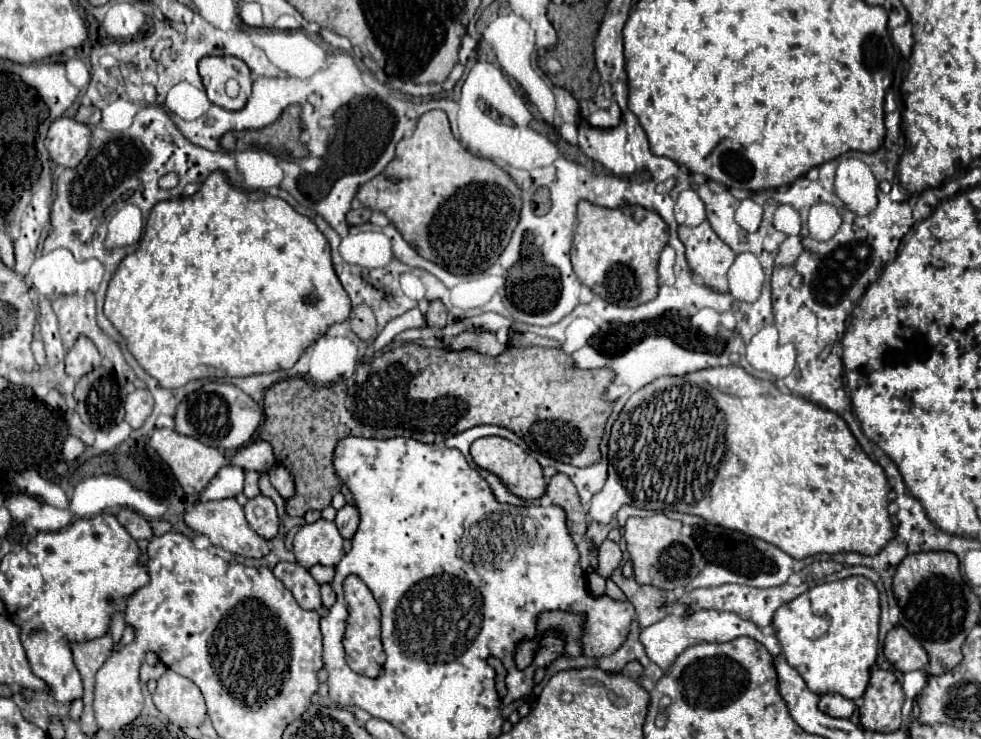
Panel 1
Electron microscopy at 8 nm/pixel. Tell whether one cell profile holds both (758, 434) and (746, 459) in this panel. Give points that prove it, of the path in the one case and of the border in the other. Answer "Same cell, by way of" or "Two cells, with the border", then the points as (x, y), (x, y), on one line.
Same cell, by way of (759, 457)

